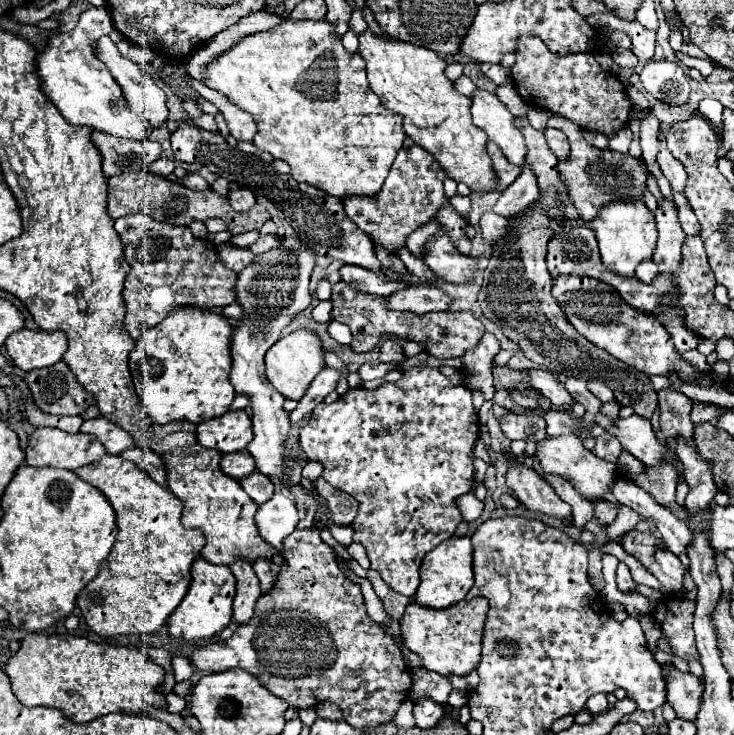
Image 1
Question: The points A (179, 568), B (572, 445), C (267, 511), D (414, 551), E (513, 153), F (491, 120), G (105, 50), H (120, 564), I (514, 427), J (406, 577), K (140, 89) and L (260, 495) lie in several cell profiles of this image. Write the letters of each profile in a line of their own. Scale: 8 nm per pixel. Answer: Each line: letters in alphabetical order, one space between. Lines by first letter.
A H
B
C
D J
E F
G K
I
L

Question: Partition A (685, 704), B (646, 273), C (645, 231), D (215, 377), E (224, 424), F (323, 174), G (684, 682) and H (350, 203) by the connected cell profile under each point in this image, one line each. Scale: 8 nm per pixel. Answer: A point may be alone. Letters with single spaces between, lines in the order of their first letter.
A G
B
C
D
E
F
H

